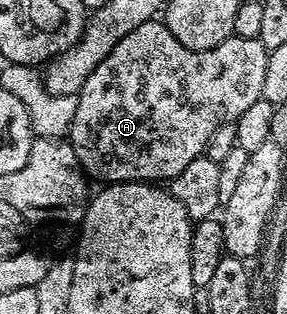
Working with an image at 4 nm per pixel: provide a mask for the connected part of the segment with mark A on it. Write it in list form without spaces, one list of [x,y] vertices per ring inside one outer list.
[[[163,21],[138,24],[138,28],[134,28],[130,36],[122,36],[114,52],[86,76],[86,84],[82,84],[76,98],[74,120],[66,138],[72,143],[81,170],[89,179],[97,178],[100,184],[164,184],[176,178],[190,160],[207,151],[210,136],[214,136],[222,124],[235,123],[250,104],[261,98],[268,51],[259,38],[235,36],[209,50],[191,50],[178,44]]]

